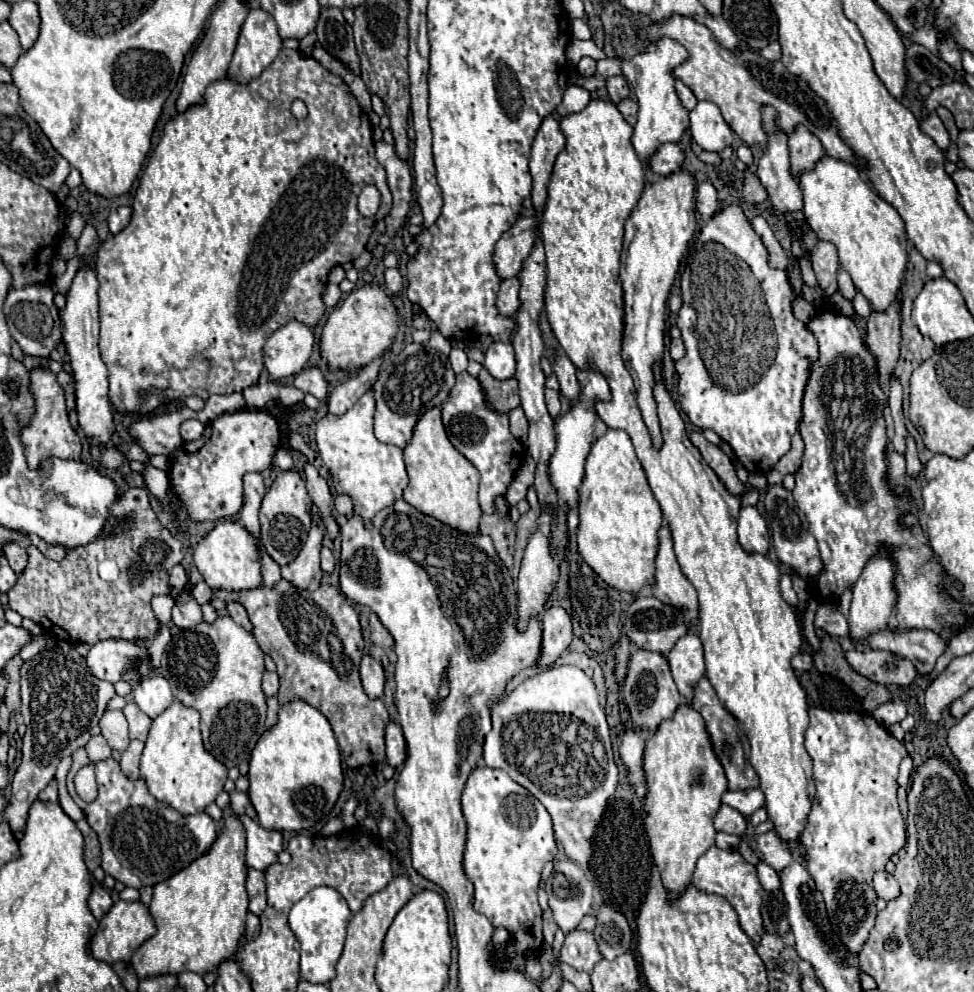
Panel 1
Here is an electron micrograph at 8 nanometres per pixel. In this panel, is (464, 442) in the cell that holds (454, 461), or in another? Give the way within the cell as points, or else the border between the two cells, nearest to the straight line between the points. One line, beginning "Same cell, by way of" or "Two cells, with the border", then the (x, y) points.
Two cells, with the border (440, 407), (440, 410), (442, 410), (442, 422), (449, 441), (479, 471), (478, 500), (482, 512)

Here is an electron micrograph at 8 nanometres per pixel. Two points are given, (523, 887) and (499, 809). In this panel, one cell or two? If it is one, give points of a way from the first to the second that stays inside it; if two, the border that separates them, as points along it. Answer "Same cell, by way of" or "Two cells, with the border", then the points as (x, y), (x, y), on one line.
Same cell, by way of (517, 883)

